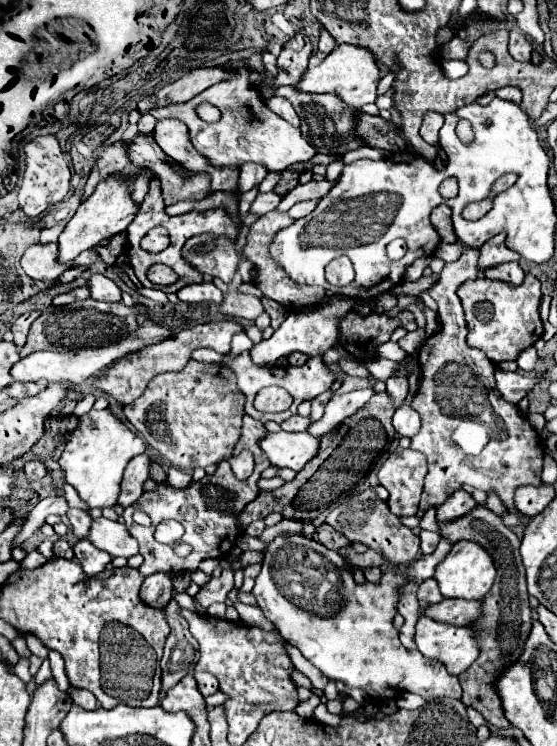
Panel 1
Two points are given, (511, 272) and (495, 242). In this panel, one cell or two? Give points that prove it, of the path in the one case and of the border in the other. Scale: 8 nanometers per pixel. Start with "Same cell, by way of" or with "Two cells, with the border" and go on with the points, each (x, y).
Two cells, with the border (482, 275), (483, 272), (486, 272), (486, 269), (491, 269), (495, 266), (500, 266), (509, 262), (518, 262)

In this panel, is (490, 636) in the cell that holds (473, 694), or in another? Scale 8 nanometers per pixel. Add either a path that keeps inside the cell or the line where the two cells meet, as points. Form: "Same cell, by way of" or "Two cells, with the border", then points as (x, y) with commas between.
Same cell, by way of (497, 665)

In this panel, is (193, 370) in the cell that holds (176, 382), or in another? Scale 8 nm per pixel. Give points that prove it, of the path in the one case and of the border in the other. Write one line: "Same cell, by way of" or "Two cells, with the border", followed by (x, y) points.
Same cell, by way of (187, 381)

